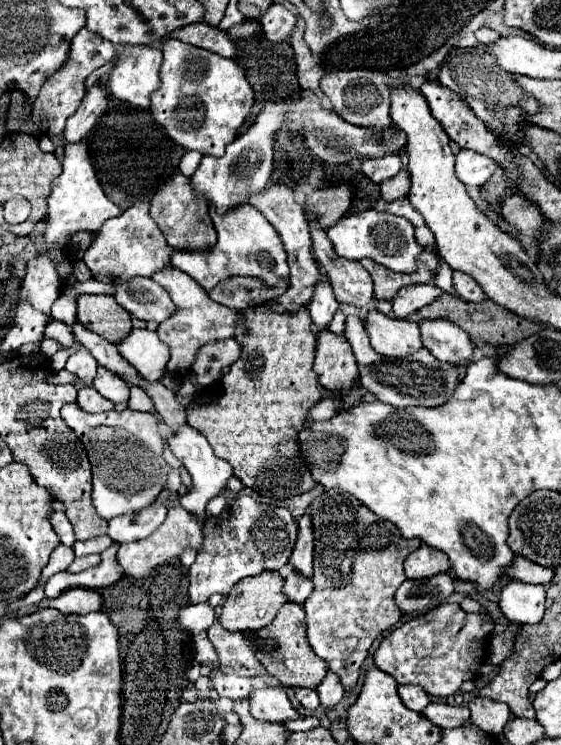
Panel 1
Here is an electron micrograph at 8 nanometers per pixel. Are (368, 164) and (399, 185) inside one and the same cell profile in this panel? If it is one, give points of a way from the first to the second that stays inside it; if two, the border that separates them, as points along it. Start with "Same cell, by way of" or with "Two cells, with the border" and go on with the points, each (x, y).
Two cells, with the border (379, 184), (381, 184), (383, 181), (386, 181), (387, 179), (390, 179), (390, 176), (395, 176), (404, 164)

